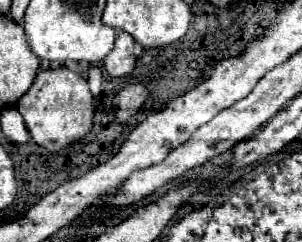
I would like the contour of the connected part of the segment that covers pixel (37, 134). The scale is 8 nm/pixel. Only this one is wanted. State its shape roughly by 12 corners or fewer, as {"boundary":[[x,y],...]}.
{"boundary":[[40,69],[16,109],[52,153],[80,141],[94,115],[88,81]]}

